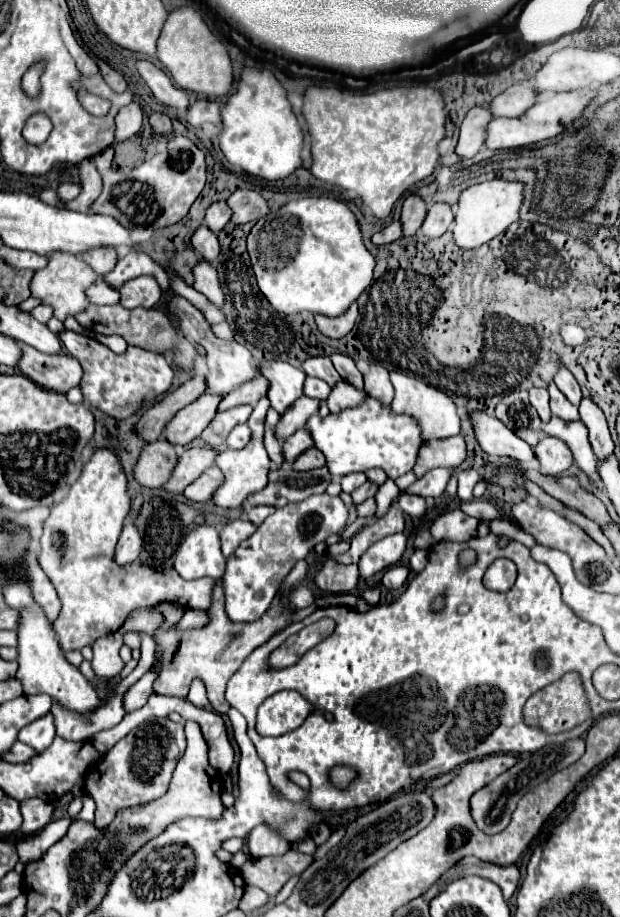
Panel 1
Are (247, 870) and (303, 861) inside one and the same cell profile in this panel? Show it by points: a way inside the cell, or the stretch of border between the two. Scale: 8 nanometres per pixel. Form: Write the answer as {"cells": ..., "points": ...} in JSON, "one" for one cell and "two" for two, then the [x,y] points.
{"cells":"one","points":[[266,878]]}

